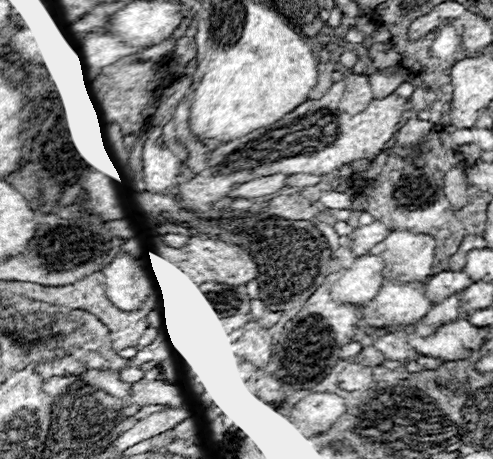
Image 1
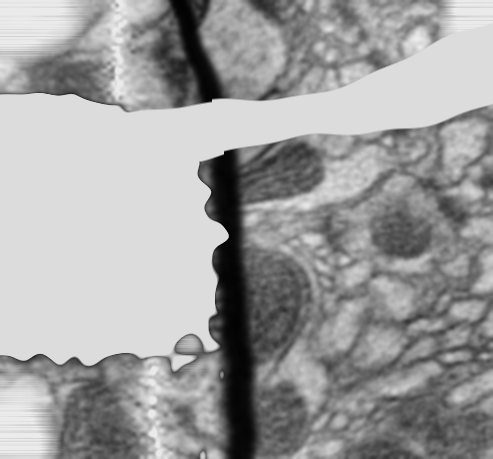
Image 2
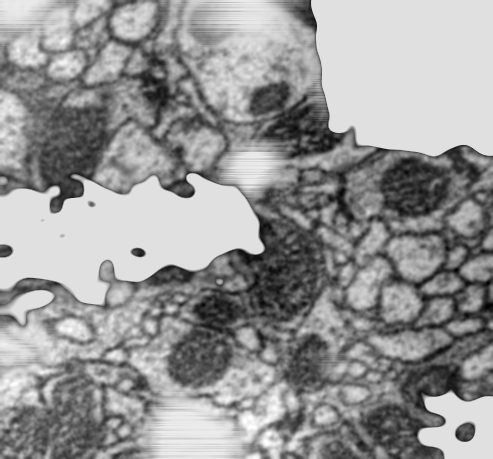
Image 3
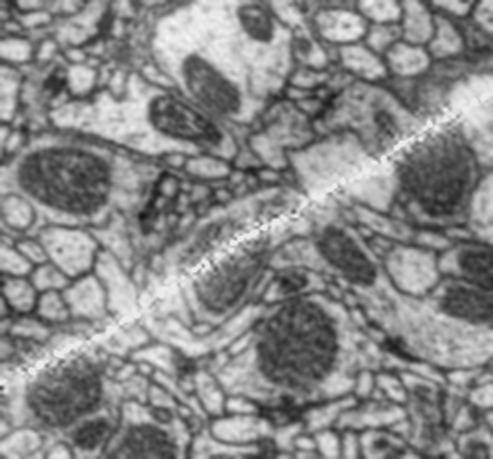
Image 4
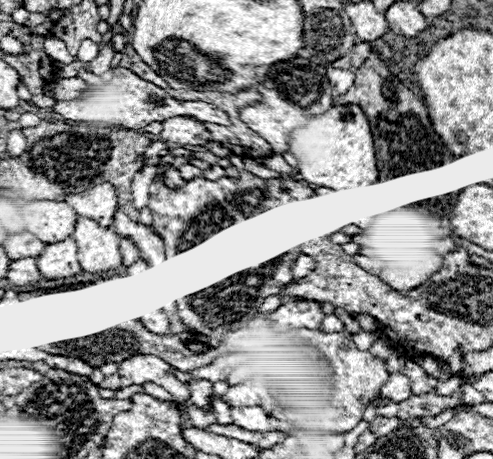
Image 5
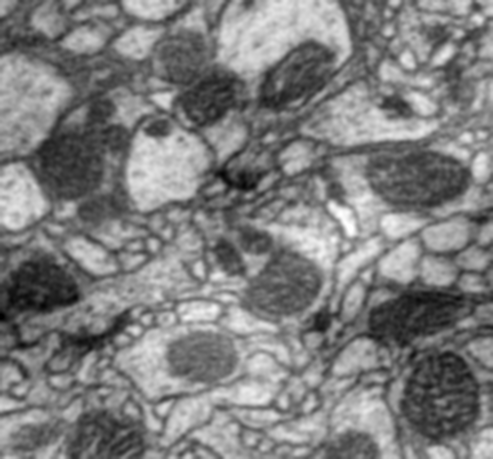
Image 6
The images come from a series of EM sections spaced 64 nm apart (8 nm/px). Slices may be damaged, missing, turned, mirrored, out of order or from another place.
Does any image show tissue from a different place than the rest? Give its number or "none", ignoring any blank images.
none

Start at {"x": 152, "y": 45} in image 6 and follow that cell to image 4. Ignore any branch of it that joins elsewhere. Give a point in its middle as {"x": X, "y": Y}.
{"x": 355, "y": 56}

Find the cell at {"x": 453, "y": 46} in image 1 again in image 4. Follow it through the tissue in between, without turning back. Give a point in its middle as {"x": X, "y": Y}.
{"x": 47, "y": 48}

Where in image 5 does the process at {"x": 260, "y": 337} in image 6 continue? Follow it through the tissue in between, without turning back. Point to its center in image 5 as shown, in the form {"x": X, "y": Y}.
{"x": 220, "y": 369}

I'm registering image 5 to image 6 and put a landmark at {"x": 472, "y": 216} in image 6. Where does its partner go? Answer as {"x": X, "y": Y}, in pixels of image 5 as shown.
{"x": 21, "y": 196}

